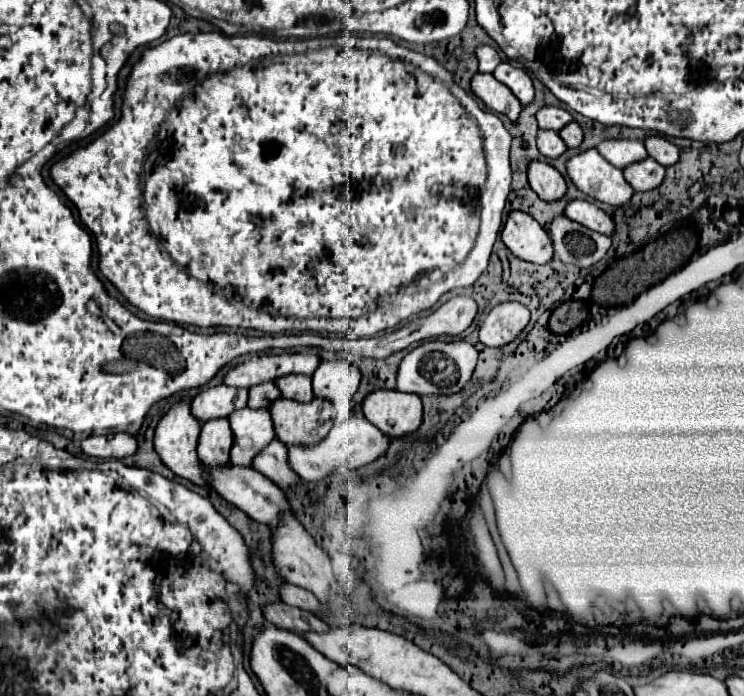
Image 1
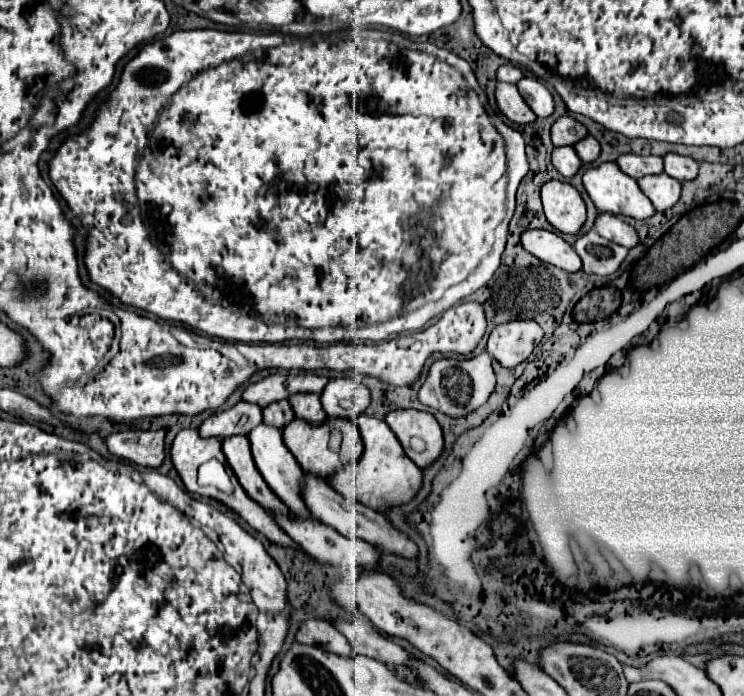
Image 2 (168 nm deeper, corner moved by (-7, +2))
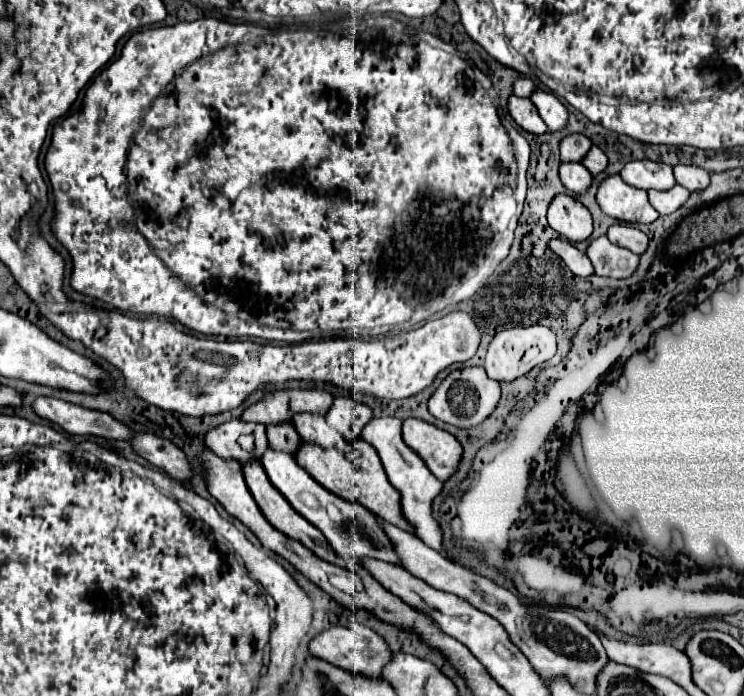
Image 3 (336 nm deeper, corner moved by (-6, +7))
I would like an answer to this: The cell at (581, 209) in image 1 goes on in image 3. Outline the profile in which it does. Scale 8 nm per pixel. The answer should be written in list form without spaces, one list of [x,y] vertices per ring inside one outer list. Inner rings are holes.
[[[612,224],[606,232],[606,236],[610,238],[610,242],[614,242],[616,246],[622,246],[622,248],[628,248],[632,250],[634,254],[642,254],[648,246],[648,236],[632,226],[626,226],[626,224]]]

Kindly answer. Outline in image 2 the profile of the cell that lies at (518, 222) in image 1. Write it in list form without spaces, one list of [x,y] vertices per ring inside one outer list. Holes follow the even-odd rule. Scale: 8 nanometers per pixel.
[[[543,229],[525,231],[521,235],[521,243],[529,253],[533,253],[537,259],[545,263],[551,263],[569,273],[581,271],[579,255],[563,237],[559,237],[553,231],[543,231]]]

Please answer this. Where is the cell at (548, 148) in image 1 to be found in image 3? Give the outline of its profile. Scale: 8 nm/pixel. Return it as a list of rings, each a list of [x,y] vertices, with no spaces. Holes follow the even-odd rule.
[[[562,162],[560,180],[572,194],[580,194],[586,192],[586,188],[590,186],[592,174],[580,162]]]

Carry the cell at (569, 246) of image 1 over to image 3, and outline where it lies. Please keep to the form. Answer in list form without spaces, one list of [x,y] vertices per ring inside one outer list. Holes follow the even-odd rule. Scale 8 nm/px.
[[[606,236],[594,238],[586,248],[586,256],[598,276],[628,278],[638,266],[638,256],[634,252],[612,244]]]

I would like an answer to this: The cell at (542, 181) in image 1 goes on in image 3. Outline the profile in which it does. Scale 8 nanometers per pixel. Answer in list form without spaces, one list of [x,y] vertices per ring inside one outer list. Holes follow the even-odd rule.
[[[556,194],[548,206],[548,224],[570,242],[586,240],[592,234],[592,216],[588,208],[568,196],[568,194]]]

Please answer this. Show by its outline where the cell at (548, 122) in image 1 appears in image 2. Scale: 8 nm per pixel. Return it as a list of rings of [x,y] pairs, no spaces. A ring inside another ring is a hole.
[[[561,117],[557,119],[557,123],[551,127],[551,137],[555,147],[565,147],[565,145],[575,145],[577,141],[587,137],[587,129],[571,119],[571,117]]]

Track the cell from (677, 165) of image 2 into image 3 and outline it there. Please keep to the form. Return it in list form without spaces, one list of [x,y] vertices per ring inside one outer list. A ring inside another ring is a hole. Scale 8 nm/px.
[[[676,164],[674,168],[674,178],[678,184],[682,184],[684,188],[688,188],[690,192],[694,190],[704,190],[710,184],[708,172],[700,166],[694,164]]]

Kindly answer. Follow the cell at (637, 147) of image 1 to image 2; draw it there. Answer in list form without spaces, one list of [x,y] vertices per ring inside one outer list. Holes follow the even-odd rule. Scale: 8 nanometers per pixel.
[[[621,155],[617,159],[617,165],[621,171],[633,179],[641,179],[645,175],[657,175],[663,173],[663,159],[655,155]]]

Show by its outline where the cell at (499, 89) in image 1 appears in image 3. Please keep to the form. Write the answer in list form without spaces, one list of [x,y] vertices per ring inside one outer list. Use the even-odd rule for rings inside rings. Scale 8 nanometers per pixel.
[[[512,94],[508,98],[508,112],[520,128],[524,128],[532,134],[544,134],[548,130],[536,112],[536,106],[528,98],[520,98],[520,96]]]

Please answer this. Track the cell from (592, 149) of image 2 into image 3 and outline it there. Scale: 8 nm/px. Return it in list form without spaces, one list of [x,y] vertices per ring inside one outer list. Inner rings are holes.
[[[594,144],[594,146],[588,150],[588,154],[582,158],[582,164],[584,164],[592,174],[598,174],[598,172],[602,172],[602,170],[606,168],[608,158],[606,158],[606,154]]]

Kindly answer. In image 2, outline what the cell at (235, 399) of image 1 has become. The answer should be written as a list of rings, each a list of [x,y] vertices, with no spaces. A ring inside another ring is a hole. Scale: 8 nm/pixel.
[[[239,401],[233,409],[219,411],[217,415],[203,421],[199,433],[201,437],[217,437],[219,441],[223,441],[225,437],[233,435],[247,435],[249,429],[255,429],[261,421],[263,415],[257,405]]]

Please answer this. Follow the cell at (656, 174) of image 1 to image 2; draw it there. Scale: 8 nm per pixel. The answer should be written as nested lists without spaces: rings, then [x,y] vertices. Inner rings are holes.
[[[667,173],[653,175],[653,177],[651,175],[641,177],[637,183],[639,183],[641,191],[651,199],[651,203],[657,211],[671,209],[681,197],[681,183],[675,181],[673,177],[667,177]]]

